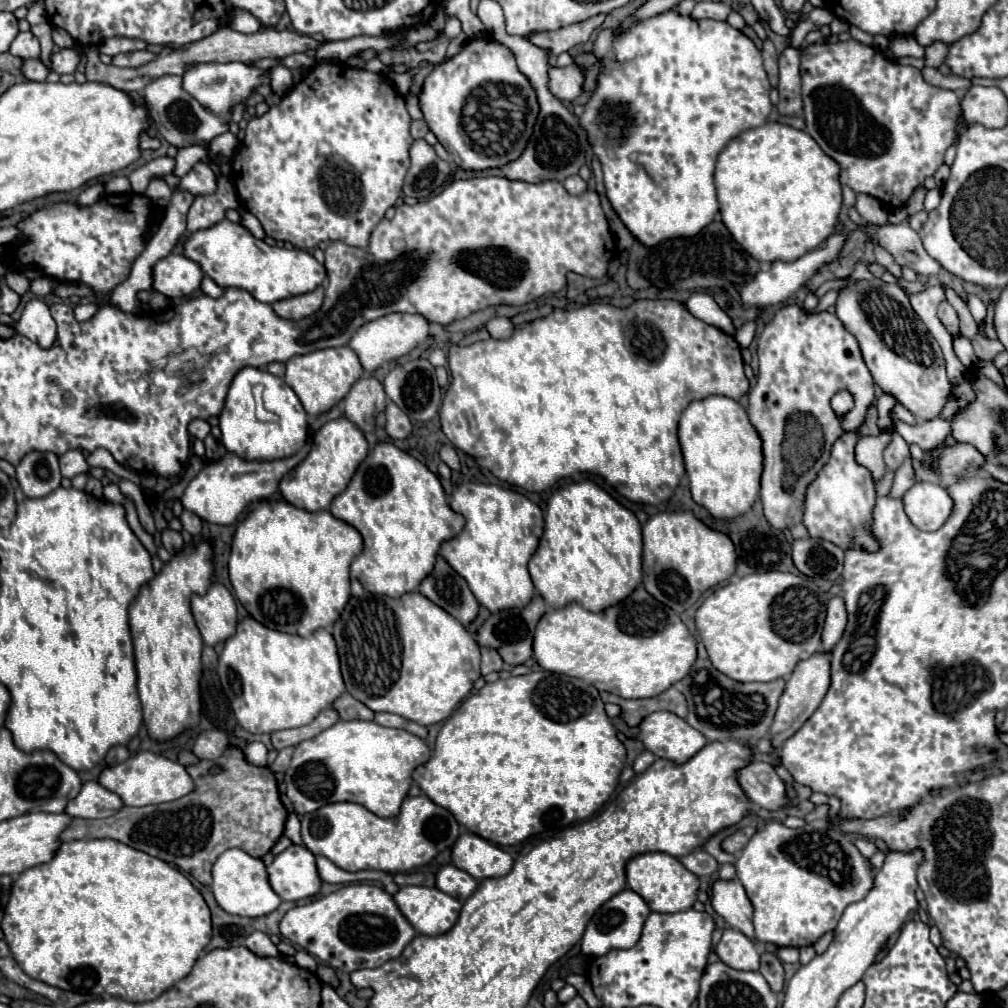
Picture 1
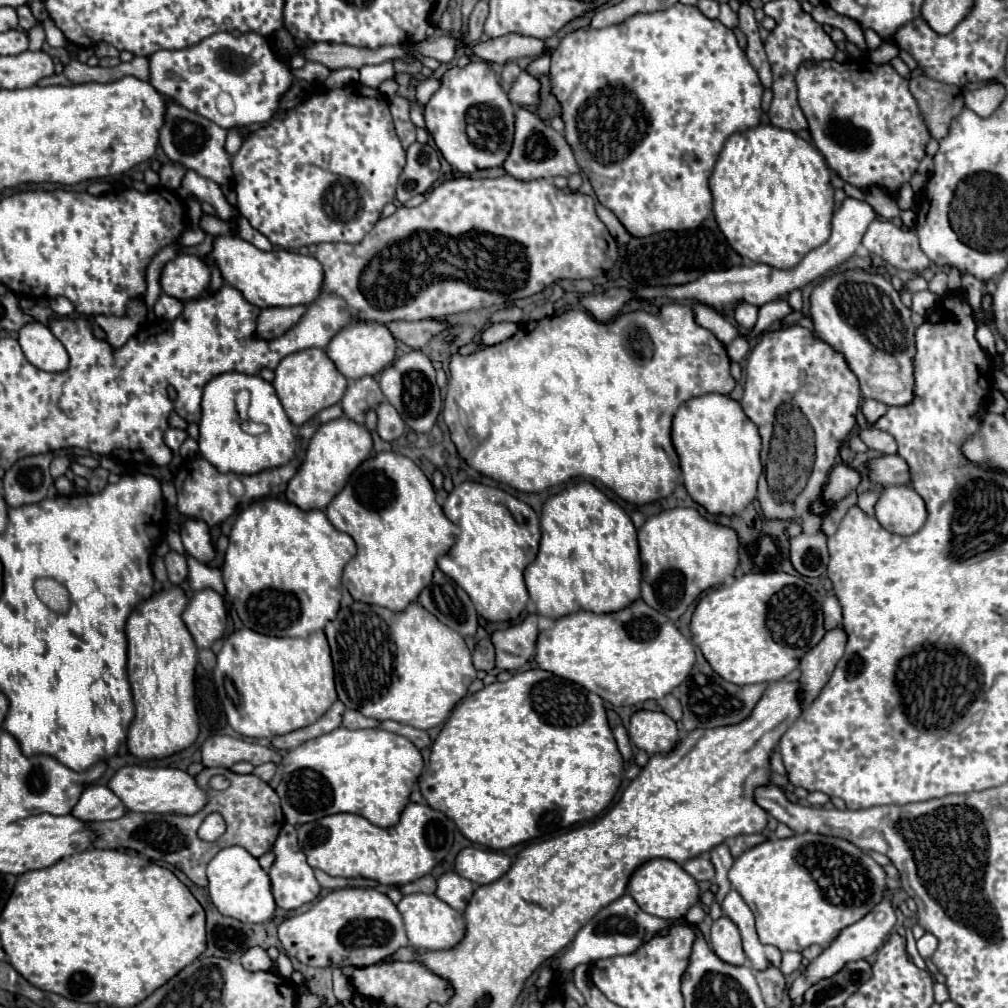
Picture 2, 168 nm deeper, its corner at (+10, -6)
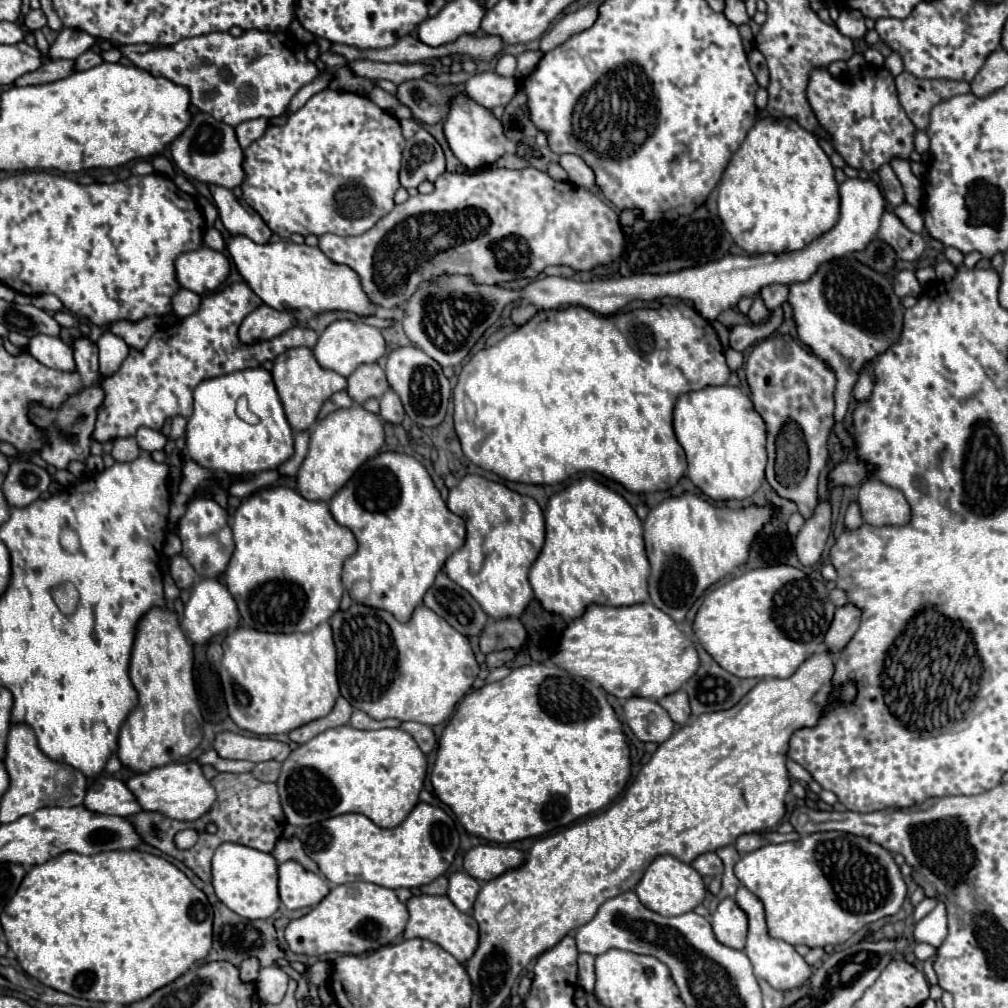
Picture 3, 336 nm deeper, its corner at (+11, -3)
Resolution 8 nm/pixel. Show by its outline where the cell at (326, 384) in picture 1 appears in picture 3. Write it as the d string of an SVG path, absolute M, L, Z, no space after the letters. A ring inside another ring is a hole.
M308 347L288 349L282 357L284 357L282 365L276 365L276 361L274 361L272 377L274 377L274 385L278 389L278 395L282 399L284 411L286 411L286 419L292 425L292 429L296 429L296 431L310 429L316 423L316 415L318 415L320 407L324 405L324 401L330 399L336 391L346 389L346 379L342 375L338 375L336 371L320 367L312 349L308 349Z

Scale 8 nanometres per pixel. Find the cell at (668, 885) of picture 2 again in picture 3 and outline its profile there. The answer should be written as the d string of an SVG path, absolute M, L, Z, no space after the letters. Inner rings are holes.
M660 855L650 863L644 877L634 887L634 893L638 895L642 905L648 907L650 911L656 911L660 915L682 915L702 903L706 895L706 887L700 873L692 869L688 863L682 863L672 855Z

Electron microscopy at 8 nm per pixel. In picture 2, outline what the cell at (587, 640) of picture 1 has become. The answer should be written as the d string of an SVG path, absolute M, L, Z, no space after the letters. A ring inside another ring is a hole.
M635 600L631 606L611 614L579 610L577 614L563 616L555 620L555 628L543 630L537 640L539 668L585 686L589 692L599 694L613 706L635 706L651 698L655 700L663 698L689 676L693 662L695 662L693 644L669 622L669 618L665 618L665 614L653 610L643 600Z

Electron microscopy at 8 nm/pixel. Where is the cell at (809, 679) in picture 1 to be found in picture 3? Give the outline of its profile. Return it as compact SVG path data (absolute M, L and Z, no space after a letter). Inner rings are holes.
M848 603L848 605L836 609L836 615L830 623L830 629L824 637L826 651L830 655L838 655L848 645L848 641L852 639L852 635L858 629L858 625L860 625L860 609L858 607Z

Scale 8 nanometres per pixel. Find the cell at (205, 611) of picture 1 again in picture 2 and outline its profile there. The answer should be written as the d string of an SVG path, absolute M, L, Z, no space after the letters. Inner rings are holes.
M211 588L195 592L183 612L183 622L189 628L197 648L211 648L213 642L223 636L227 624L221 594Z

